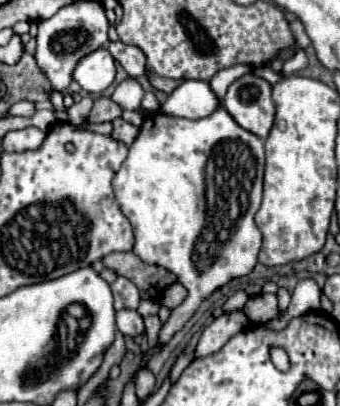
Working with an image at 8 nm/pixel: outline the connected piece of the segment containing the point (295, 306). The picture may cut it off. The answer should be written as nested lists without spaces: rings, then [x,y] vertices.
[[[302,280],[295,287],[287,310],[280,312],[276,318],[269,322],[260,325],[280,331],[288,325],[292,318],[308,314],[312,310],[320,310],[320,288],[316,286],[314,280]]]

